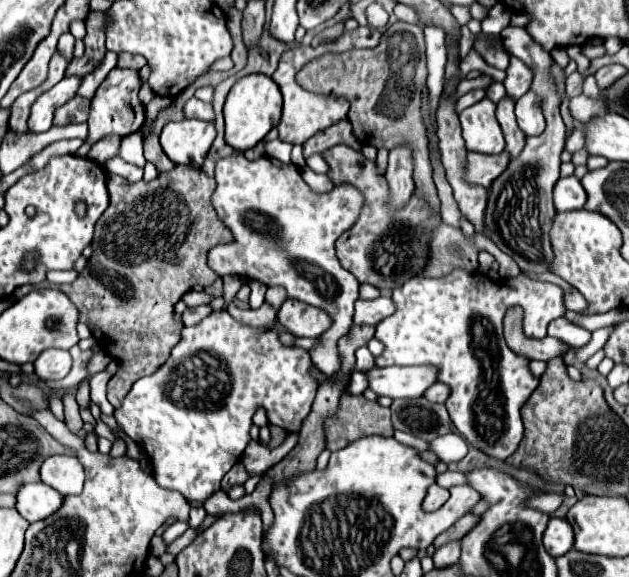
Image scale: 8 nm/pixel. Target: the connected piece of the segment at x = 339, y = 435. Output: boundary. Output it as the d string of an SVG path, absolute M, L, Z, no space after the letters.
M343 393L341 403L339 403L339 411L329 417L325 421L325 435L327 435L327 449L329 451L339 451L345 445L349 445L351 441L357 441L359 437L365 435L383 435L383 437L391 437L393 435L393 427L391 427L391 411L381 407L375 401L367 401L363 395L347 395Z

